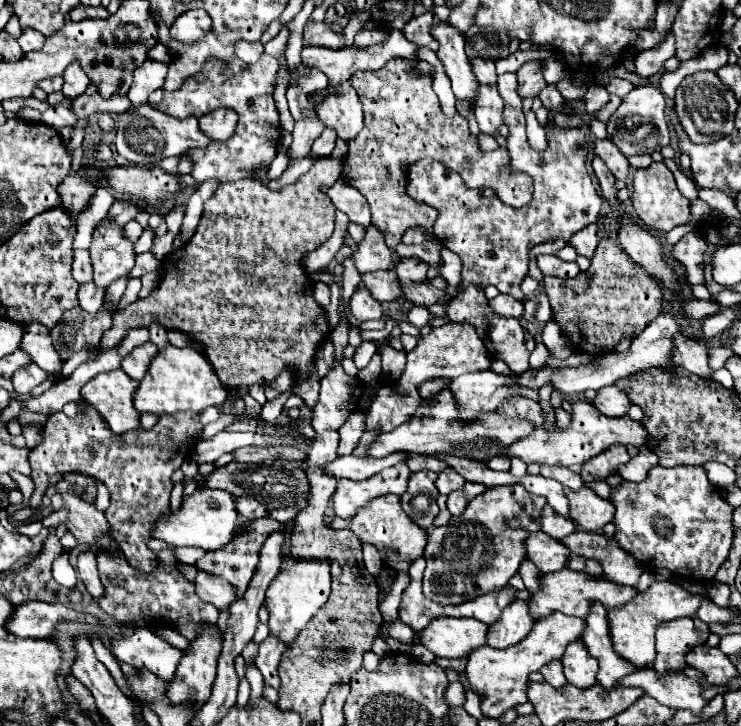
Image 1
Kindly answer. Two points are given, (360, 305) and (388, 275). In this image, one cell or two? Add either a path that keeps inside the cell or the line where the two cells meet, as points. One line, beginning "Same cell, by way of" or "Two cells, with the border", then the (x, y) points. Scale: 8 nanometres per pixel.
Two cells, with the border (364, 287), (365, 290), (369, 292), (369, 296), (373, 297), (373, 300), (379, 301), (381, 304), (385, 306)

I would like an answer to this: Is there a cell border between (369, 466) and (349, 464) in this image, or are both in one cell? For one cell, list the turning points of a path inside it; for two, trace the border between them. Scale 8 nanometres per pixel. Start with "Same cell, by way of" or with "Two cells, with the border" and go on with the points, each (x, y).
Same cell, by way of (359, 464)

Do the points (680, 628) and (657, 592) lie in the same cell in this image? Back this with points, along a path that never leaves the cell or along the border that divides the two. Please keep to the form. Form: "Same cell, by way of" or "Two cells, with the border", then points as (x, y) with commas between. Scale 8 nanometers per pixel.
Two cells, with the border (651, 666), (656, 656), (655, 634), (657, 628), (664, 621), (667, 620), (696, 616)

